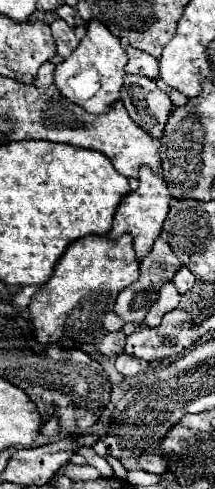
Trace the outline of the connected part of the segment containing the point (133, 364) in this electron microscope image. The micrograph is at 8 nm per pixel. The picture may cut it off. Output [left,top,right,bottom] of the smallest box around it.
[116,353,148,375]

